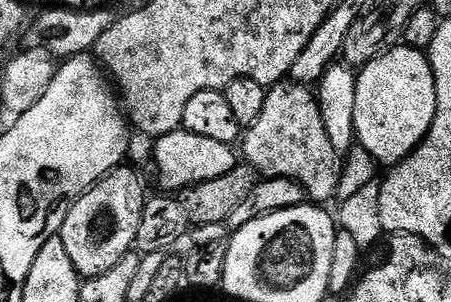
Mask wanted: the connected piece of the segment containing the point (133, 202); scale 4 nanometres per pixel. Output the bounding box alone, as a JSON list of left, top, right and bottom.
[59,168,146,279]

